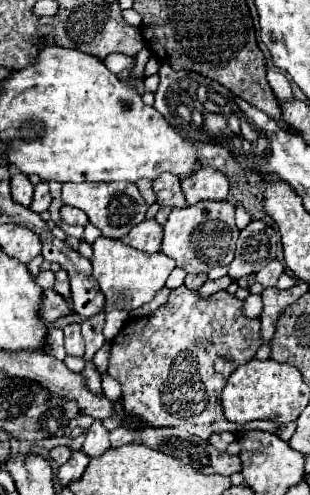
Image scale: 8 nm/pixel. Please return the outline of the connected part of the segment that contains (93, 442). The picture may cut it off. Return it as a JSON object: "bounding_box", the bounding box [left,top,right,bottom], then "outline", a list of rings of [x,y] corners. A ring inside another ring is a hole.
{"bounding_box":[82,420,110,458],"outline":[[[96,420],[90,430],[86,432],[86,440],[82,444],[82,452],[88,454],[88,458],[96,458],[102,456],[102,452],[106,452],[110,448],[110,440],[108,440],[108,430],[102,426],[100,420]]]}

